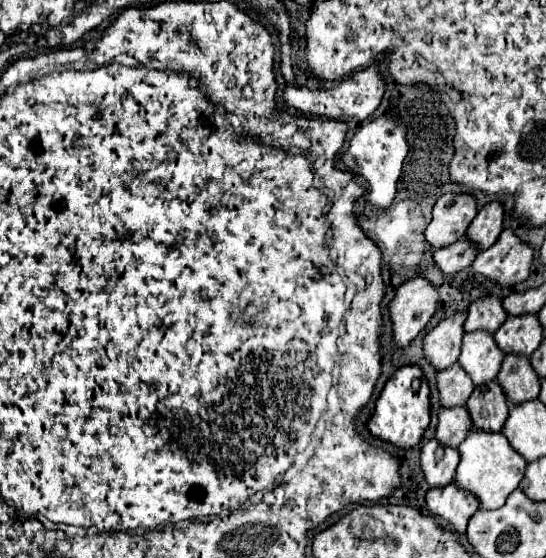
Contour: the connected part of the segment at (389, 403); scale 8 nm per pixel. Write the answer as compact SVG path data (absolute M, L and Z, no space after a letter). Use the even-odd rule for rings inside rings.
M406 365L400 367L384 385L380 397L376 399L376 407L374 407L374 415L368 419L366 427L368 431L382 439L388 441L400 449L410 449L414 445L420 443L428 423L430 423L430 397L428 397L428 383L420 371L420 367L416 365ZM420 379L420 389L414 393L412 391L412 381Z

